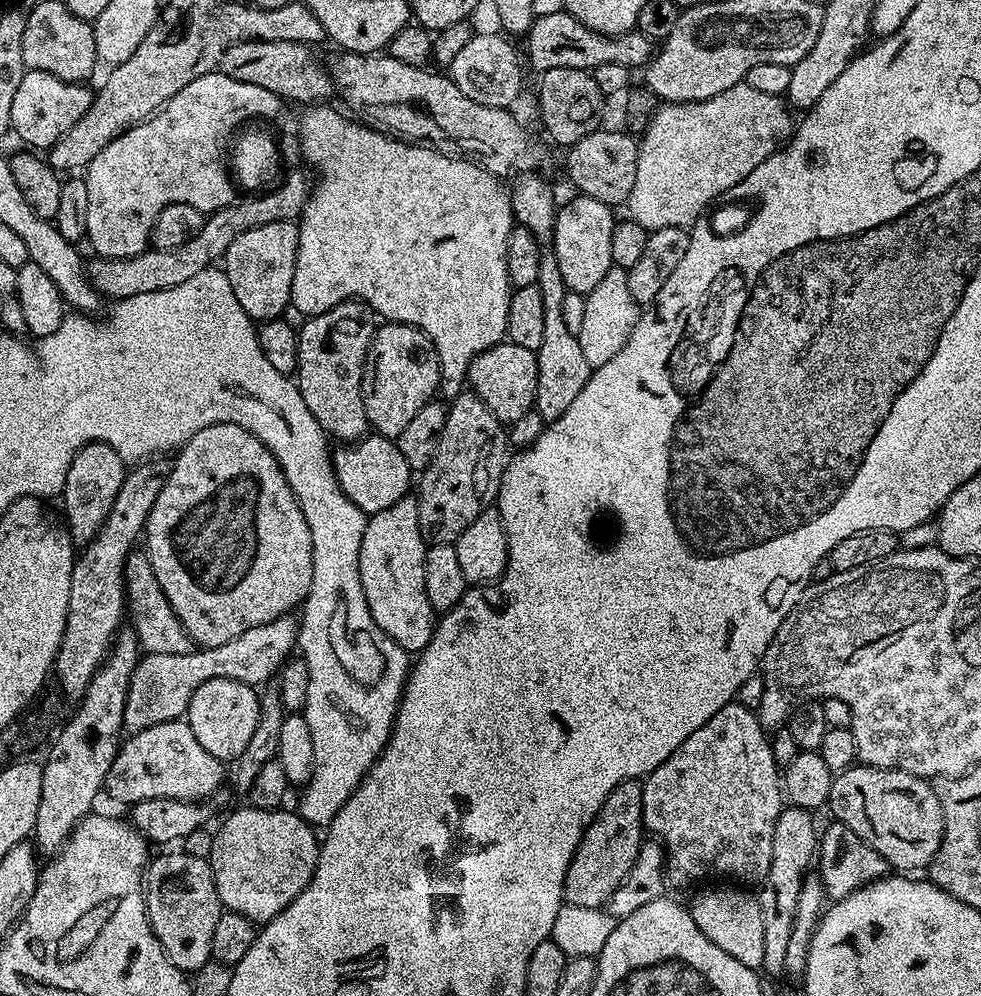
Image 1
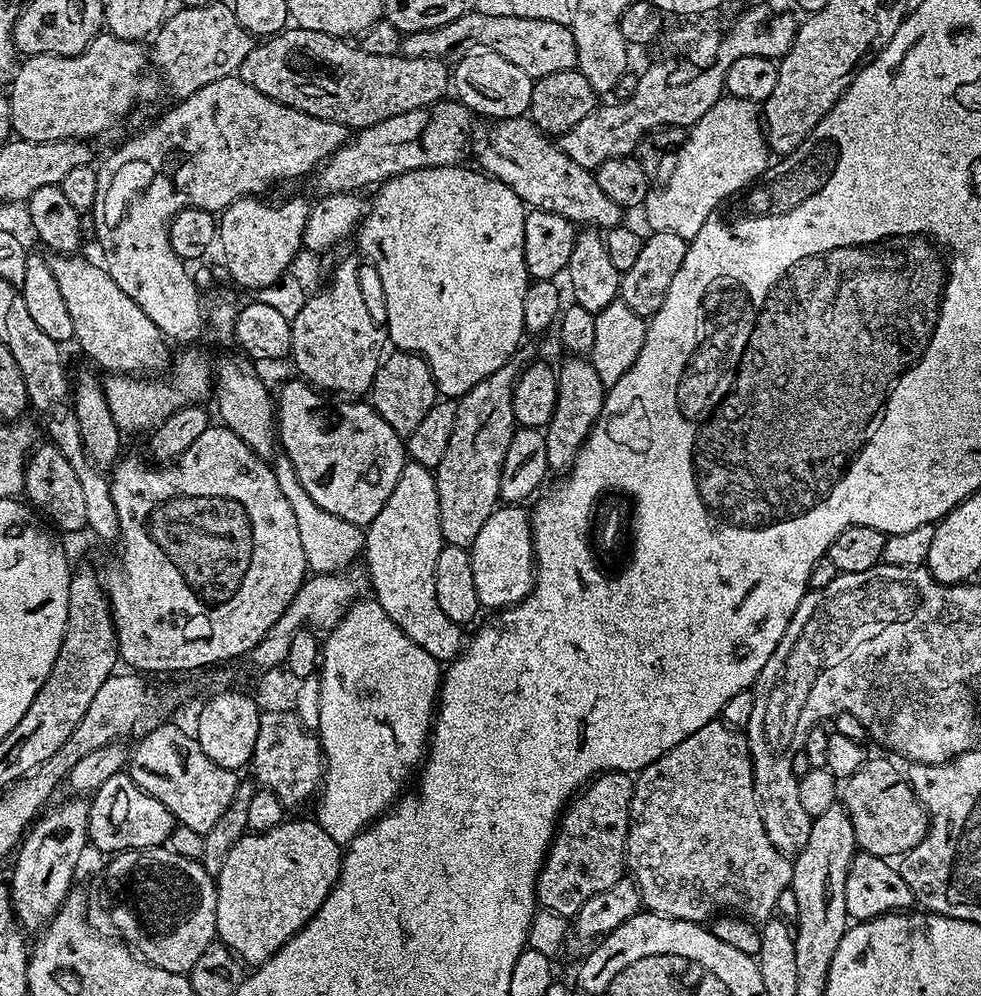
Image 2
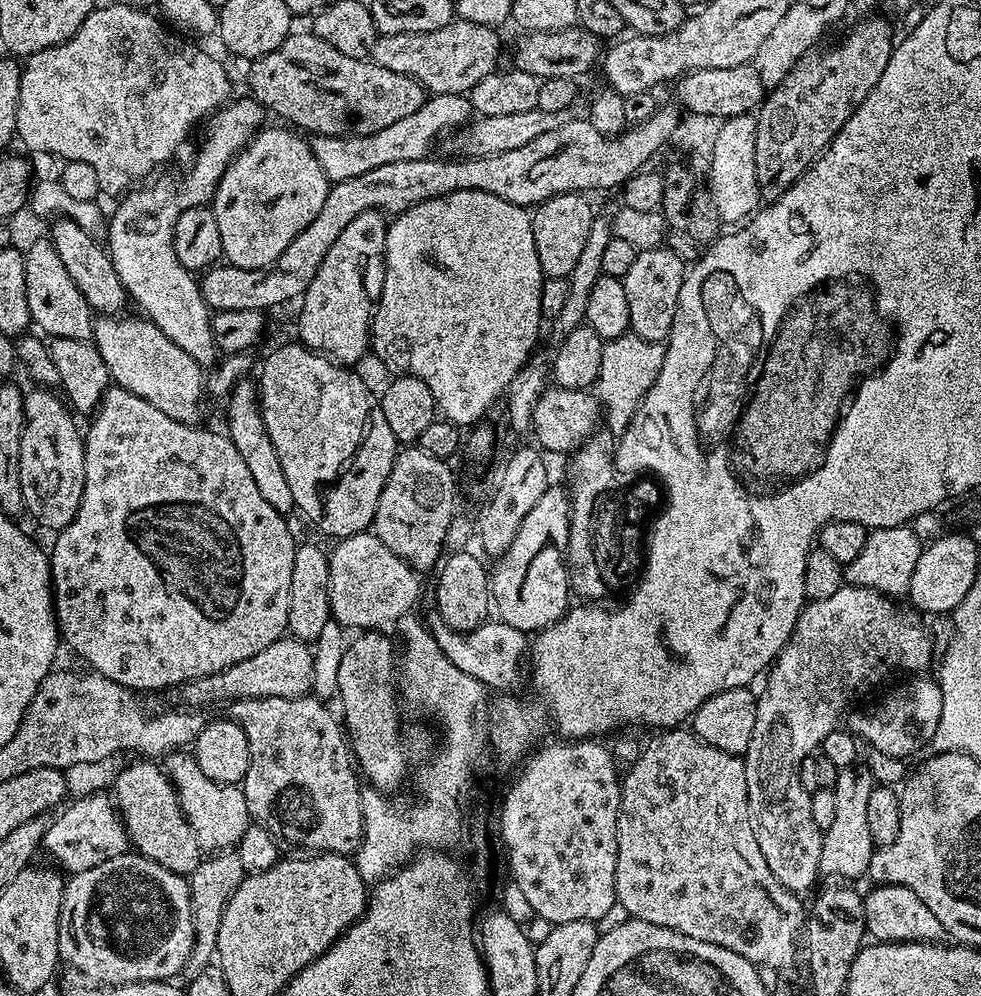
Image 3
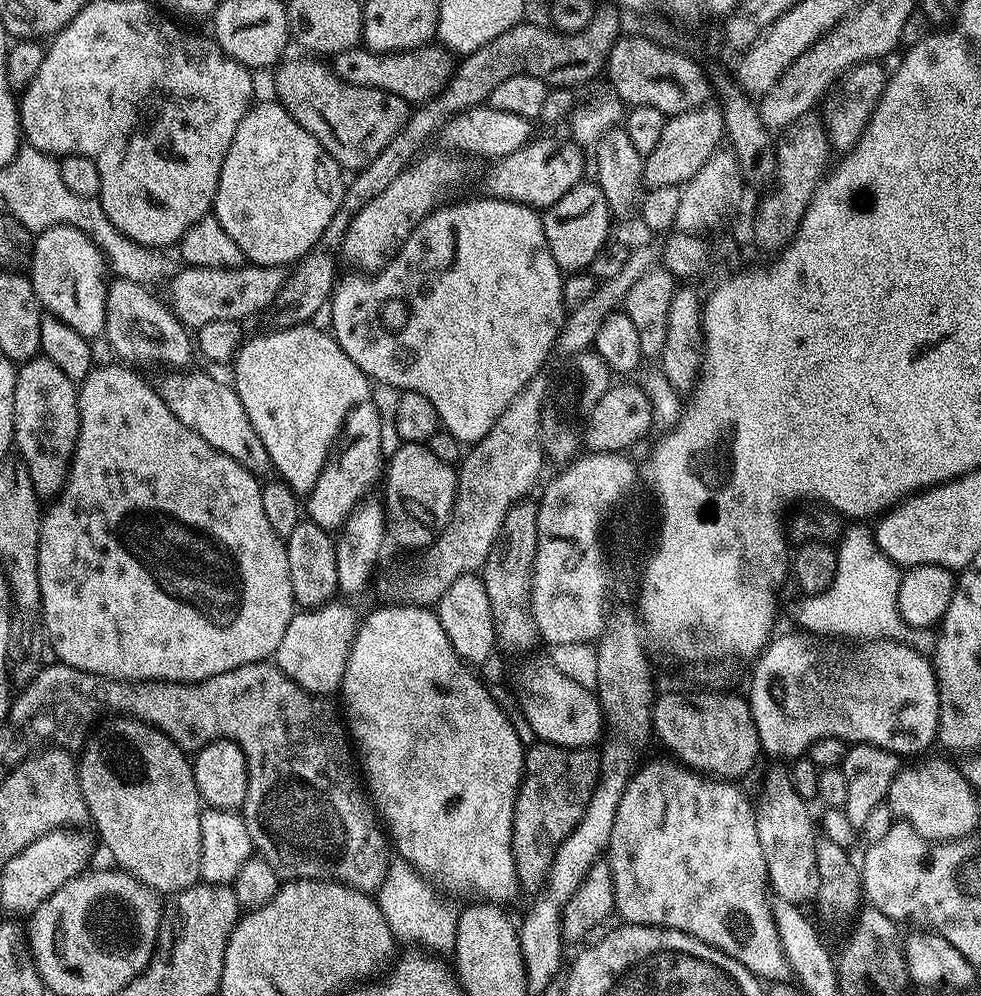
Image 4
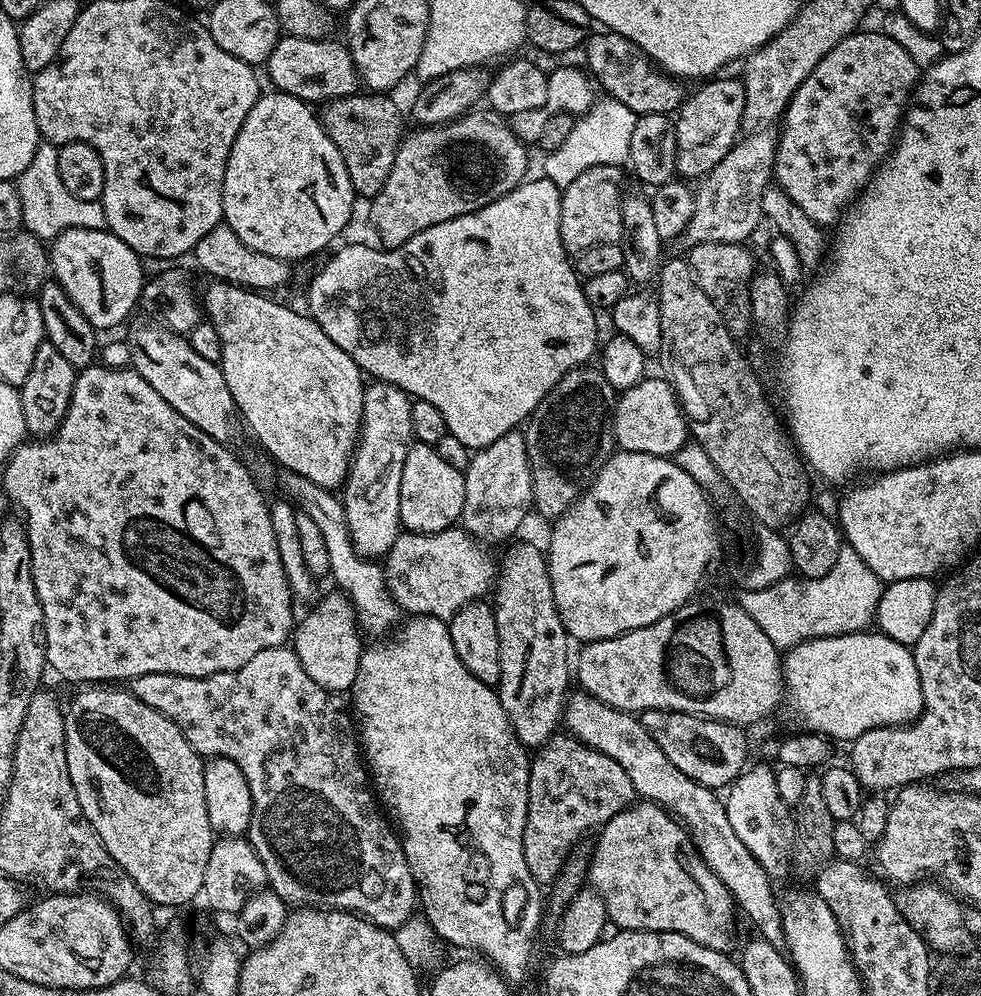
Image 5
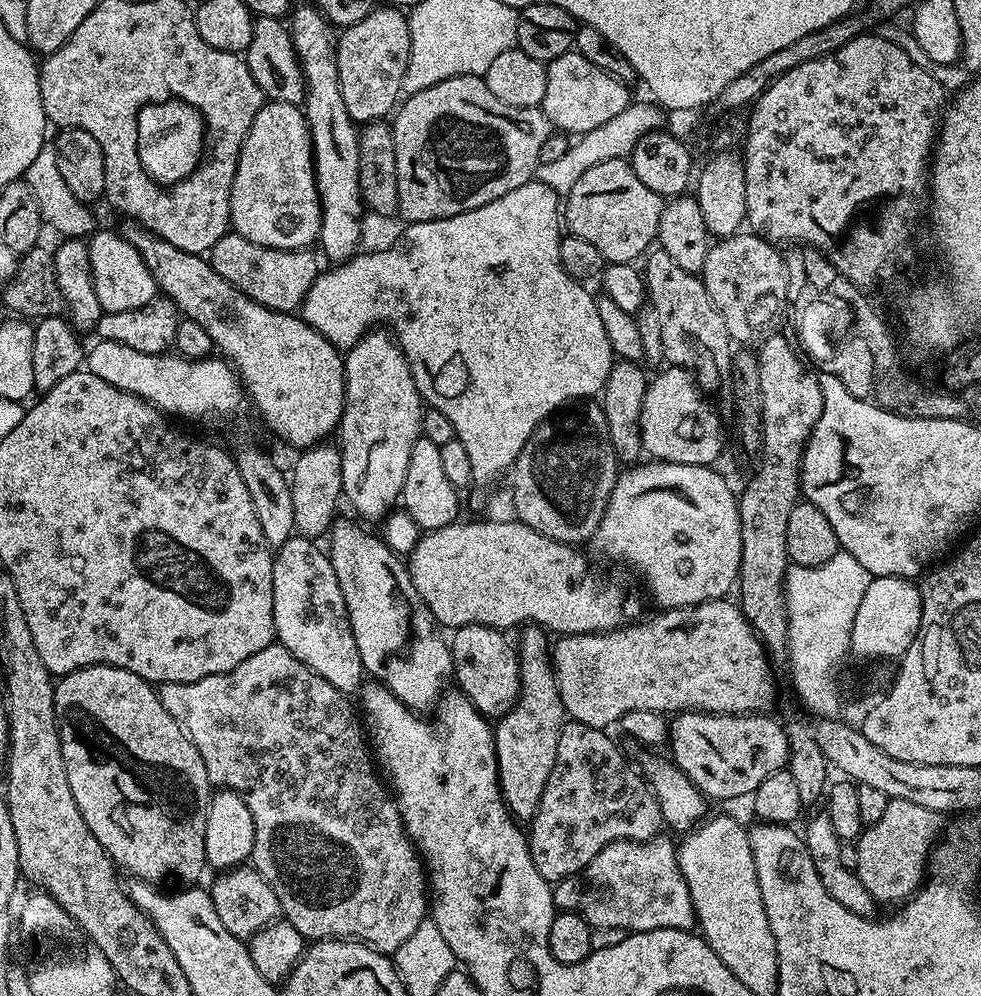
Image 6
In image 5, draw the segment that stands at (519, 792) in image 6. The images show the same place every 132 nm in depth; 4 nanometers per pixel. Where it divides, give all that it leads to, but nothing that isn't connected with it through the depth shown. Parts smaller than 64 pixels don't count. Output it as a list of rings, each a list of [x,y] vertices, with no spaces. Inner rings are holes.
[[[532,544],[507,545],[504,561],[498,564],[498,575],[494,581],[494,611],[498,626],[498,658],[500,659],[500,682],[498,691],[502,710],[506,710],[506,718],[510,718],[510,726],[518,738],[518,742],[529,750],[541,748],[547,740],[557,735],[564,718],[564,705],[569,695],[570,656],[568,660],[568,644],[570,637],[562,626],[562,618],[558,614],[558,606],[554,602],[554,590],[550,586],[548,561],[545,553],[540,552]]]

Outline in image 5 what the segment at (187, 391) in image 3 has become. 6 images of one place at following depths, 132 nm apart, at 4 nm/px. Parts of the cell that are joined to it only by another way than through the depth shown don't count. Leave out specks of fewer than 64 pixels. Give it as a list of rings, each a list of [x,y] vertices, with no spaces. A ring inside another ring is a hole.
[[[280,468],[274,480],[278,488],[280,484],[281,490],[285,492],[281,493],[299,511],[306,513],[322,533],[322,539],[326,542],[326,555],[330,557],[328,576],[351,602],[356,611],[359,631],[369,632],[372,638],[387,637],[401,623],[402,609],[388,592],[383,567],[375,559],[361,556],[360,551],[352,545],[343,499],[333,489],[318,486],[318,482],[310,482],[310,478],[302,478],[302,474],[294,474],[288,468]]]

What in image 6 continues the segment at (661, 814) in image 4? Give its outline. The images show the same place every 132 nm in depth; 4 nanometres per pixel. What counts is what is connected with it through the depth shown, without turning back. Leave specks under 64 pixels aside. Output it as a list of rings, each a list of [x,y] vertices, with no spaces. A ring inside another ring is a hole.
[[[661,834],[652,840],[619,840],[606,846],[588,865],[551,889],[550,900],[557,909],[576,912],[589,926],[623,928],[625,933],[659,928],[697,927],[690,890],[680,873],[677,845]]]

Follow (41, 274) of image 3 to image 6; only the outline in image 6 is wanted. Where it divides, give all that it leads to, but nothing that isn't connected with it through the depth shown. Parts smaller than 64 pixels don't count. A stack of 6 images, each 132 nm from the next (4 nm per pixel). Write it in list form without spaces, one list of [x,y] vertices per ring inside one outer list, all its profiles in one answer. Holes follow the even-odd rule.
[[[96,230],[87,245],[94,294],[98,294],[98,302],[104,312],[129,312],[157,299],[158,289],[150,270],[146,270],[146,262],[142,262],[142,254],[138,254],[138,250],[134,250],[119,231]]]

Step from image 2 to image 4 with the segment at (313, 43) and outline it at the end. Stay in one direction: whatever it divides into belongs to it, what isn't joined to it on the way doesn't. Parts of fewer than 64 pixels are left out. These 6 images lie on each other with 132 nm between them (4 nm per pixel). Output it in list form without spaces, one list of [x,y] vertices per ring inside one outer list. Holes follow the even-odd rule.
[[[316,58],[304,59],[308,60],[292,60],[279,65],[275,93],[278,102],[302,130],[310,133],[335,158],[341,169],[364,168],[404,127],[410,113],[408,101],[386,90],[347,84],[327,63]]]

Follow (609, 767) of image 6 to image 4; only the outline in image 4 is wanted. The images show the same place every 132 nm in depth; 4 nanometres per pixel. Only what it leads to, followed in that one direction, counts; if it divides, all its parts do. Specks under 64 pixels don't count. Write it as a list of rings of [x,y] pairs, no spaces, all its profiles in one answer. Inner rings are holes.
[[[537,742],[525,751],[524,777],[514,806],[512,853],[520,887],[528,894],[540,891],[552,865],[554,854],[574,830],[590,802],[600,762],[595,751],[586,748],[560,748]]]

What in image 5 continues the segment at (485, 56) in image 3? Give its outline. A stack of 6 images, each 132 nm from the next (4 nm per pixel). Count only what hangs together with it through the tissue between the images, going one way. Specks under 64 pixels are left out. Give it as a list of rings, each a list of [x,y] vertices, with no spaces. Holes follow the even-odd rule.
[[[281,35],[280,41],[274,46],[266,61],[268,80],[272,83],[269,85],[277,92],[290,94],[312,106],[343,96],[357,95],[361,83],[360,75],[356,73],[354,66],[354,58],[348,50],[347,43],[337,40],[336,38],[311,40]]]

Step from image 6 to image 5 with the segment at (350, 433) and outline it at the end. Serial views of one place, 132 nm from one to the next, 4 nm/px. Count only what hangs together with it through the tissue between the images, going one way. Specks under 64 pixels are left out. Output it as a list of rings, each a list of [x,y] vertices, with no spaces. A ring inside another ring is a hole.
[[[372,382],[364,389],[364,409],[356,451],[348,465],[348,479],[342,485],[342,499],[352,545],[361,556],[383,558],[402,534],[400,495],[402,466],[414,437],[410,426],[412,400],[393,384]]]

